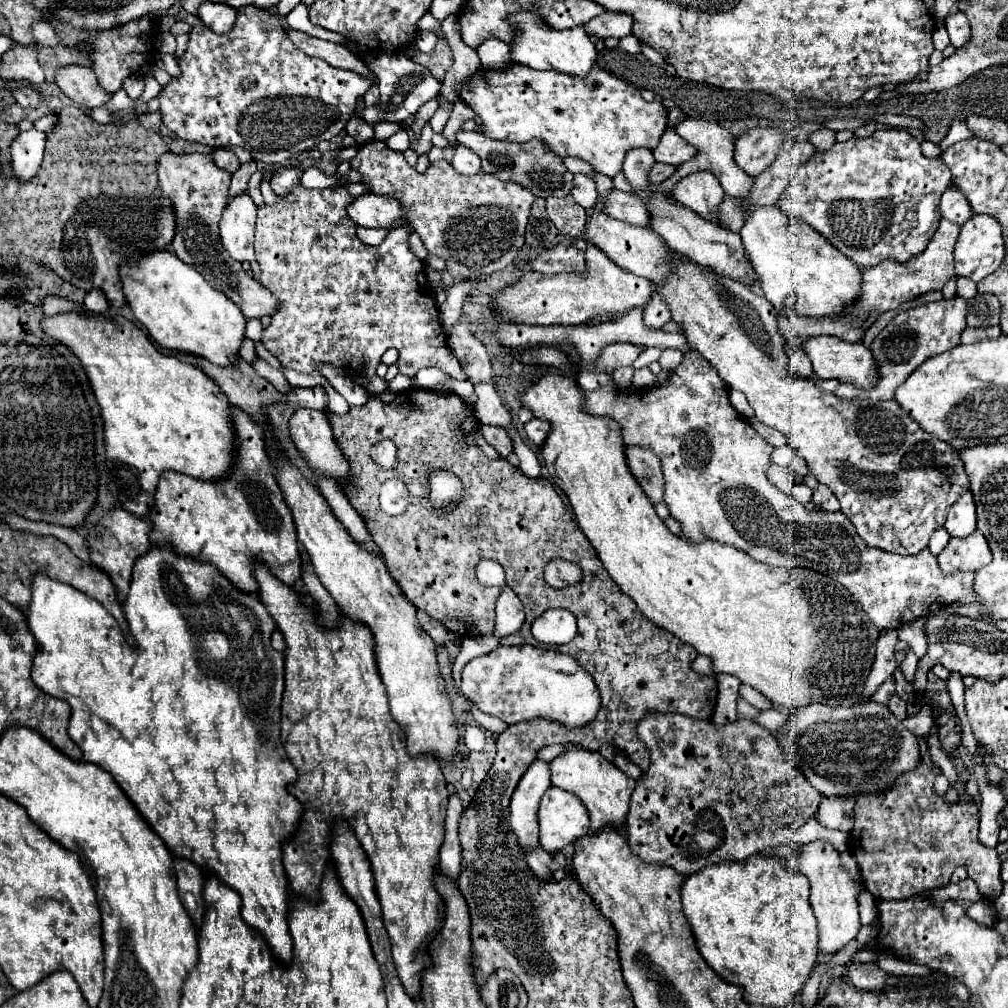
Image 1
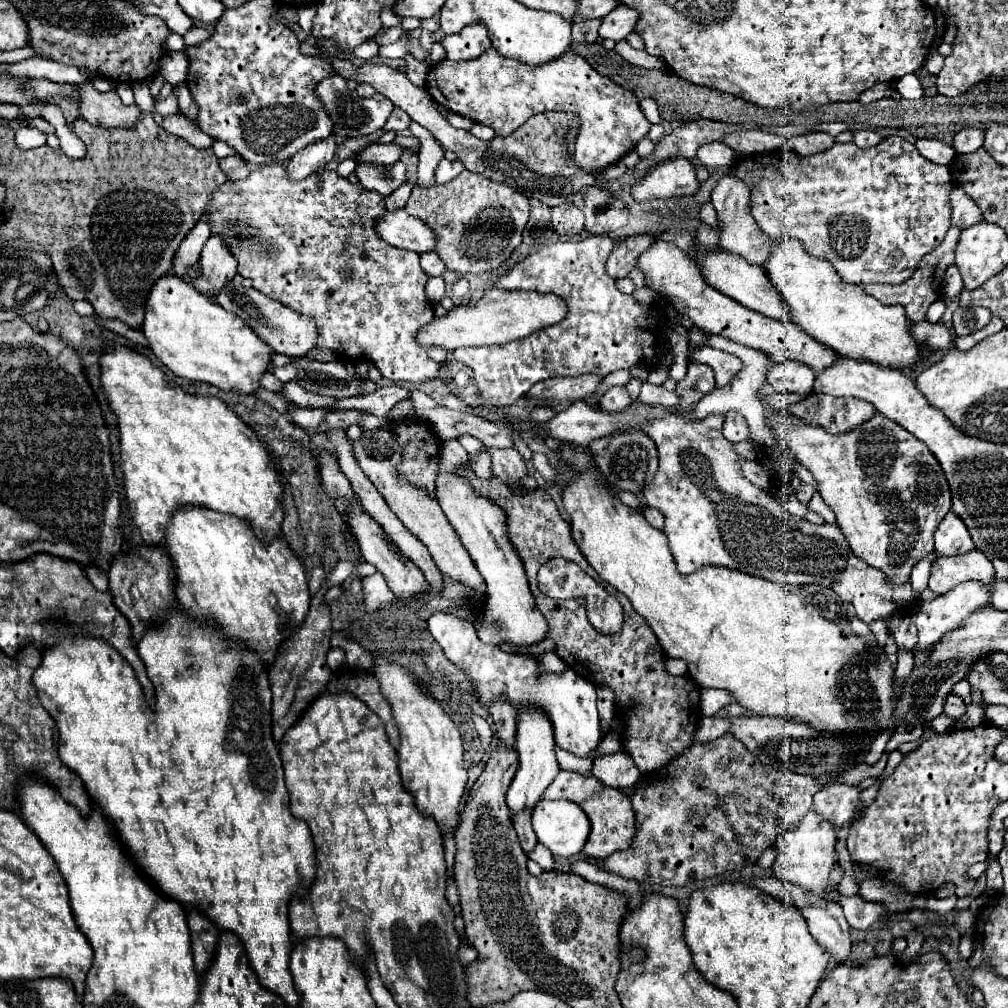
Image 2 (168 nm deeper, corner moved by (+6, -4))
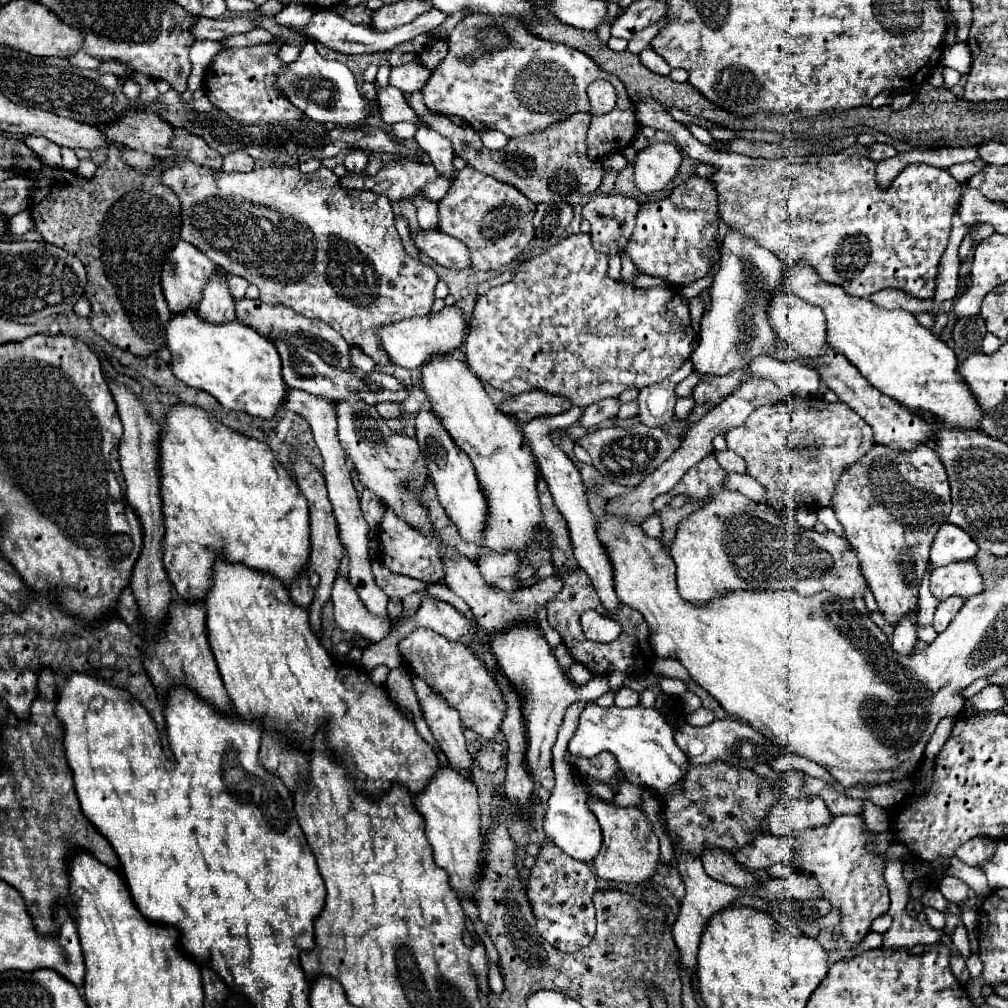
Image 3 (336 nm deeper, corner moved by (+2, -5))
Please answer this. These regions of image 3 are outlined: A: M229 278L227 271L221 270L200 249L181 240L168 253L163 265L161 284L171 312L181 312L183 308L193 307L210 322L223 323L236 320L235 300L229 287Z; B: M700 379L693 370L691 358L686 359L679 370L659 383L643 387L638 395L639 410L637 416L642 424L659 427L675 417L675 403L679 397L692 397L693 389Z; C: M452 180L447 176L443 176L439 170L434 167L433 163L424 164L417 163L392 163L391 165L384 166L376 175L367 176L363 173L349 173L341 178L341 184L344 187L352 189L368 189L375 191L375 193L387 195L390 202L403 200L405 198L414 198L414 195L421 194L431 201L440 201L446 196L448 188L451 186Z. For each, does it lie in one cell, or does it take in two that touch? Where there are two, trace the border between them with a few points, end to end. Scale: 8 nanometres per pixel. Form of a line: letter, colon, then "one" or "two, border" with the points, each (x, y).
A: two, border (221, 270), (216, 270), (204, 282), (200, 289), (197, 308)
B: two, border (693, 370), (674, 388), (677, 397)
C: one

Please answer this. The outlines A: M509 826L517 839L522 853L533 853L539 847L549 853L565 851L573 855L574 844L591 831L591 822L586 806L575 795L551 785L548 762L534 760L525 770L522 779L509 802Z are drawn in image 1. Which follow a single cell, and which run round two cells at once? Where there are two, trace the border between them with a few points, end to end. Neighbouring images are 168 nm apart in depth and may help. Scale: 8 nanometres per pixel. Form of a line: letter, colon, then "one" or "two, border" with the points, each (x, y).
A: two, border (550, 784), (541, 796), (536, 812), (539, 846)

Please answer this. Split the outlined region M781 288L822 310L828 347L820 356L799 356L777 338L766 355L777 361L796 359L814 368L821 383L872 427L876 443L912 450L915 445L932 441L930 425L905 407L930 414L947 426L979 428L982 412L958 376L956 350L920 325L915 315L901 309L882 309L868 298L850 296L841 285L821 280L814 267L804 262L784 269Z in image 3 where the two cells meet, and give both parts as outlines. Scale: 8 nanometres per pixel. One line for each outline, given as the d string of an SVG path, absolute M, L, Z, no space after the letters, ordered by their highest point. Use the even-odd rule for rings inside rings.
M804 262L784 269L781 288L822 310L825 316L825 338L828 346L844 355L878 391L895 399L900 406L930 414L939 422L945 422L947 426L960 426L975 430L979 428L982 412L977 407L974 396L965 386L964 380L958 376L956 368L959 361L956 358L956 350L946 345L938 334L934 335L931 330L920 325L915 315L901 309L882 309L868 298L850 296L841 288L841 285L821 280L814 267Z
M777 338L773 348L767 350L766 355L777 359L777 361L796 359L814 368L818 376L820 376L821 383L828 386L831 391L834 391L839 401L846 403L850 409L861 415L862 419L872 427L873 438L876 443L887 444L901 450L912 450L915 445L932 441L933 432L930 425L924 419L910 413L910 411L906 410L905 406L900 406L895 399L891 399L888 395L878 391L858 371L858 368L854 367L844 355L837 353L833 347L828 346L820 356L799 356L795 353L794 349L786 345L786 342Z

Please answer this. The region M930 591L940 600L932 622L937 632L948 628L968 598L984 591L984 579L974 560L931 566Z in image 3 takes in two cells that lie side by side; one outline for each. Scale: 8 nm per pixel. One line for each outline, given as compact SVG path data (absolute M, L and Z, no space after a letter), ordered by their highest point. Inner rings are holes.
M974 560L949 563L944 566L931 566L930 591L942 601L948 597L972 598L984 591L984 579Z
M953 596L939 601L933 616L934 620L931 624L933 628L937 632L946 630L950 622L952 622L952 619L956 617L958 611L964 606L966 600L967 599L960 598L959 596Z

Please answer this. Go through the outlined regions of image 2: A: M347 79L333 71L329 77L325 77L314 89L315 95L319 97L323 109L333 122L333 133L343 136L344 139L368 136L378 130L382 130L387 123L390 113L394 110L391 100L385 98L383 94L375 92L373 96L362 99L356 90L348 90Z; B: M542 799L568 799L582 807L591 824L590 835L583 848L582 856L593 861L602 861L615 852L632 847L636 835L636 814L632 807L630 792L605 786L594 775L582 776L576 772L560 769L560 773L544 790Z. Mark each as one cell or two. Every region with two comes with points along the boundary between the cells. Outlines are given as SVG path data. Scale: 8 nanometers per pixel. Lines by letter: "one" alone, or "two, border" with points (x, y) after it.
A: one
B: one

